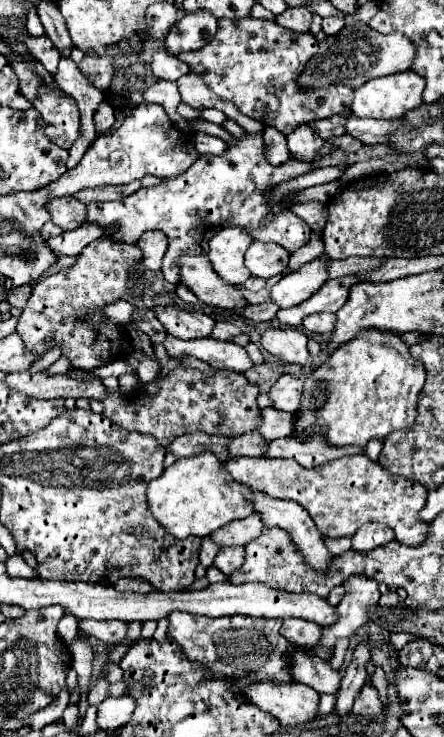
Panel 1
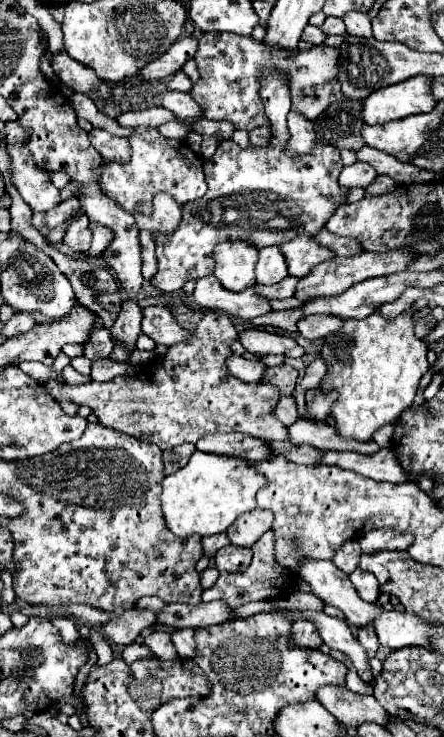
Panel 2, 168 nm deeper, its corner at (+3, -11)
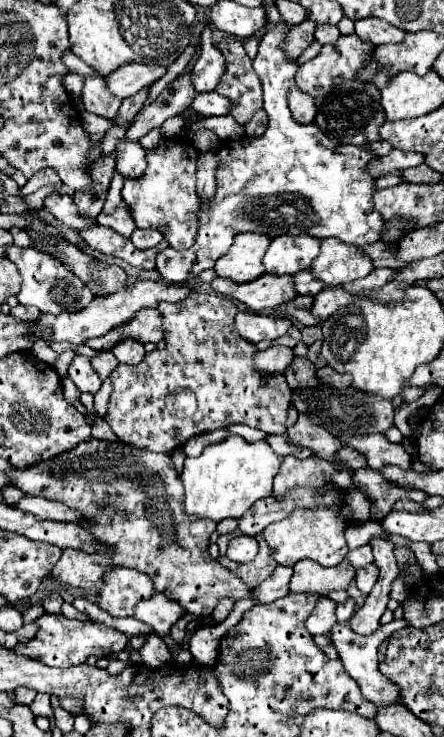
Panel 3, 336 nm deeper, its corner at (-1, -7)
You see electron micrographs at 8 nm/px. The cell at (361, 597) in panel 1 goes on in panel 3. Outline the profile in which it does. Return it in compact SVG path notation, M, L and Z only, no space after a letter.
M371 563L369 567L357 569L355 581L357 581L359 591L361 591L361 593L371 593L373 585L377 583L377 575L379 575L379 571L377 571L377 565L375 565L375 563Z

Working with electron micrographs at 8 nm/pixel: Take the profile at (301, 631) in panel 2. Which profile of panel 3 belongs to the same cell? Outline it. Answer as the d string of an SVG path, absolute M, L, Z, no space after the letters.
M321 597L313 609L313 613L307 617L305 627L311 635L327 635L335 623L335 605L329 597Z

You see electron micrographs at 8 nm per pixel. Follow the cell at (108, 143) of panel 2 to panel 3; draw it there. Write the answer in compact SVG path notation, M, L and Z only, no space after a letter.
M119 139L117 143L117 171L125 177L143 175L147 167L145 149L129 139Z

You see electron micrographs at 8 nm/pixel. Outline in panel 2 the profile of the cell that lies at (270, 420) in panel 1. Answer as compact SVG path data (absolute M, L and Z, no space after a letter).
M299 419L289 427L289 441L295 445L309 443L323 451L357 451L361 455L373 455L379 451L375 441L353 443L353 439L341 439L337 429L329 423L313 423L309 419Z

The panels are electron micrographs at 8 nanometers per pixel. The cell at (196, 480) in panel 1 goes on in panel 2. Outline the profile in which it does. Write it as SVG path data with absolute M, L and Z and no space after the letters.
M195 451L183 469L163 479L161 505L167 527L177 537L187 537L191 533L201 537L225 533L241 513L257 507L255 495L265 483L267 479L247 459Z

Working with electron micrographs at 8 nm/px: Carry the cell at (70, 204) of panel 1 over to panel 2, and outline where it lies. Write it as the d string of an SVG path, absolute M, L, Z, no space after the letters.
M81 217L77 221L73 221L69 227L67 227L67 233L65 233L65 239L63 239L71 249L75 251L85 251L85 247L89 247L91 243L91 229L89 229L89 219L87 217Z

